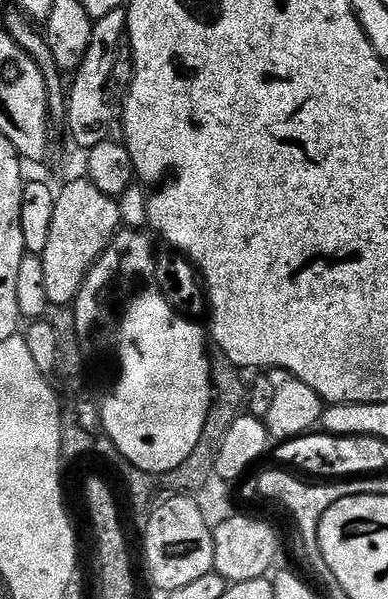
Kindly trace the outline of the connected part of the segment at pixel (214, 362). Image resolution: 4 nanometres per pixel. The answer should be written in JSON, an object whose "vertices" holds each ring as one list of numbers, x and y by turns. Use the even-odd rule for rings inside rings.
{"vertices":[[215,348,210,351,210,368,215,387,214,399,209,408,207,422,204,423,199,442,196,443,195,450,175,470,162,473,159,480,160,487,162,489,164,487,171,494,195,496,205,486,209,478,215,475,219,447,222,446,223,438,226,437,227,430,231,428,235,418,242,415,244,406,248,401,249,388,247,382,244,382,242,378,244,376,242,371,231,362,227,354,223,353,221,349]]}

